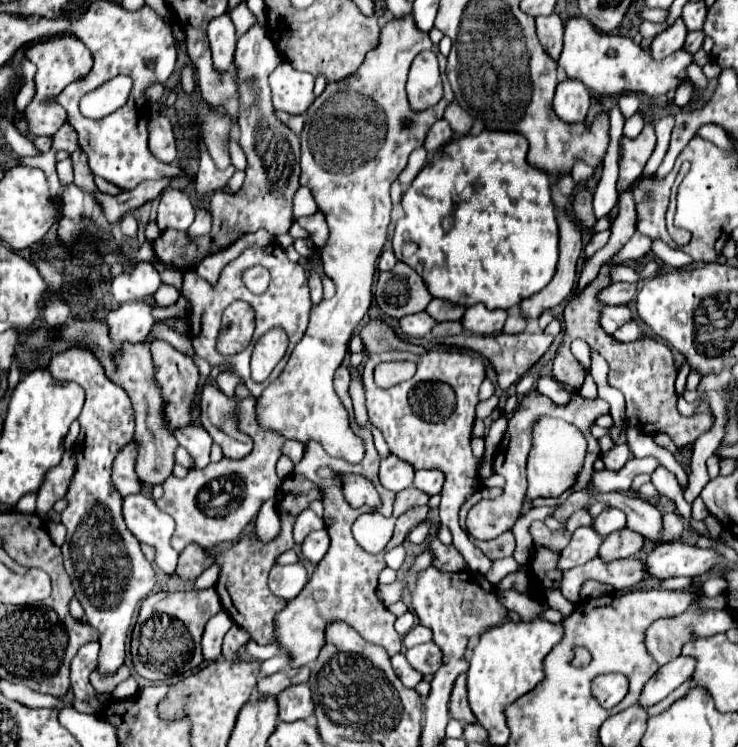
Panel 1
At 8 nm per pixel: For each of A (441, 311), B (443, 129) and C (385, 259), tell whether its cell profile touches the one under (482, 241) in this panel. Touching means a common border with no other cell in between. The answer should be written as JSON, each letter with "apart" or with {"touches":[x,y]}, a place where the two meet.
{"A":{"touches":[450,302]},"B":{"touches":[442,146]},"C":{"touches":[393,251]}}

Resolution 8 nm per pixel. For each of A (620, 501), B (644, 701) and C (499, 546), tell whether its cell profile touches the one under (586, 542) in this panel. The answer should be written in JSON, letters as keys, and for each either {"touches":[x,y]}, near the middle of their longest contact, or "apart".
{"A":"apart","B":"apart","C":"apart"}

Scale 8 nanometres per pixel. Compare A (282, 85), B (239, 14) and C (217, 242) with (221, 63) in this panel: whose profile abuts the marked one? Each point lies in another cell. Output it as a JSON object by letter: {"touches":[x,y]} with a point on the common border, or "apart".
{"A":"apart","B":{"touches":[233,25]},"C":{"touches":[234,53]}}

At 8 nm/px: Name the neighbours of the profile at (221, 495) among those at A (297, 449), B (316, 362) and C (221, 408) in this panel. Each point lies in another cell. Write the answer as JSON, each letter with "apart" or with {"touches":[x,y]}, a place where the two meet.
{"A":{"touches":[281,446]},"B":{"touches":[262,427]},"C":{"touches":[241,432]}}

